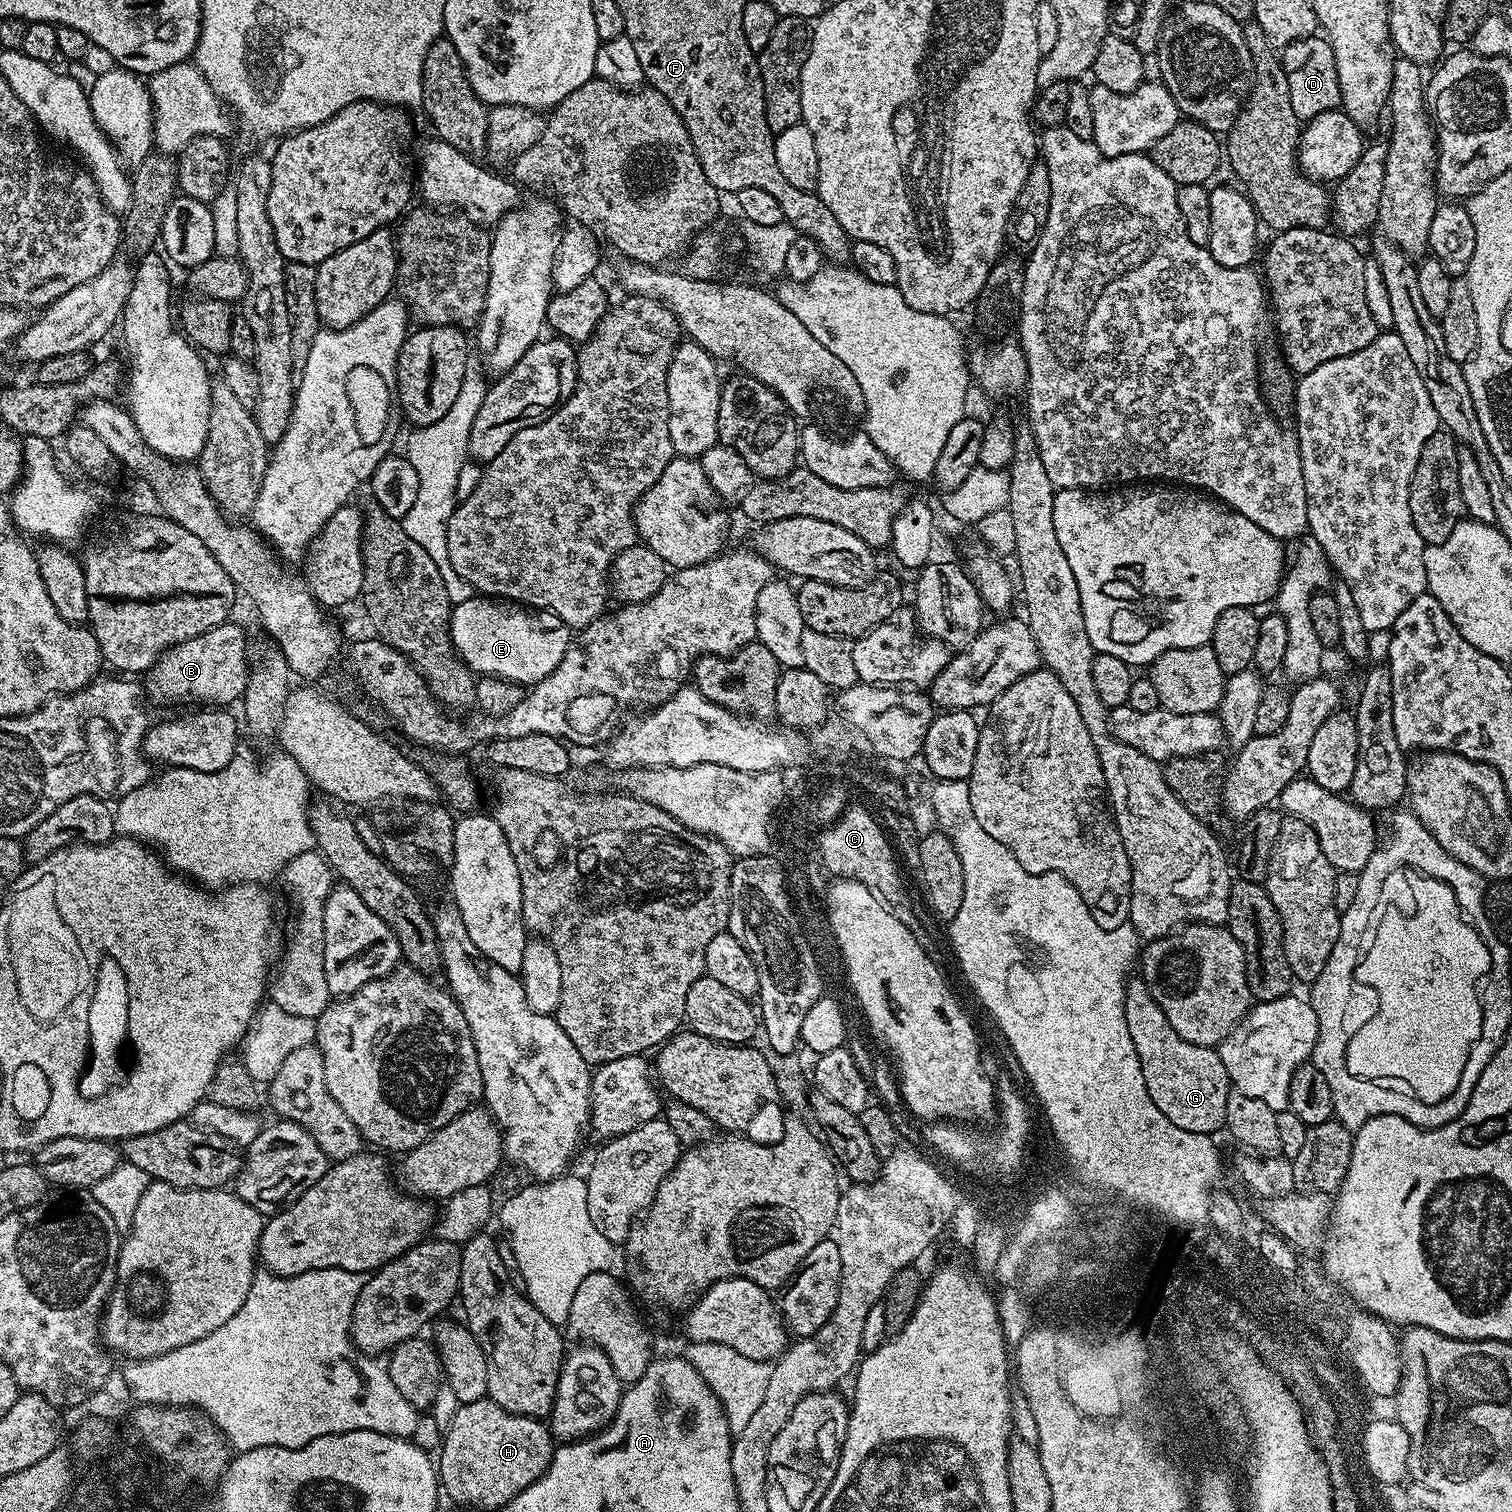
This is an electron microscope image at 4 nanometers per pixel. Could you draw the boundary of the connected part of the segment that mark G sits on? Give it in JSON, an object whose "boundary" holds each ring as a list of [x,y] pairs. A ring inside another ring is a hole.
{"boundary":[[[1142,978],[1128,981],[1126,998],[1126,1027],[1130,1030],[1130,1038],[1134,1038],[1134,1050],[1138,1050],[1138,1062],[1142,1066],[1142,1078],[1146,1078],[1146,1090],[1174,1122],[1174,1126],[1182,1126],[1182,1130],[1216,1134],[1225,1127],[1226,1102],[1230,1085],[1226,1066],[1222,1066],[1222,1058],[1216,1048],[1194,1046],[1194,1042],[1186,1042],[1166,1022],[1166,1014],[1152,1000],[1150,990]]]}

